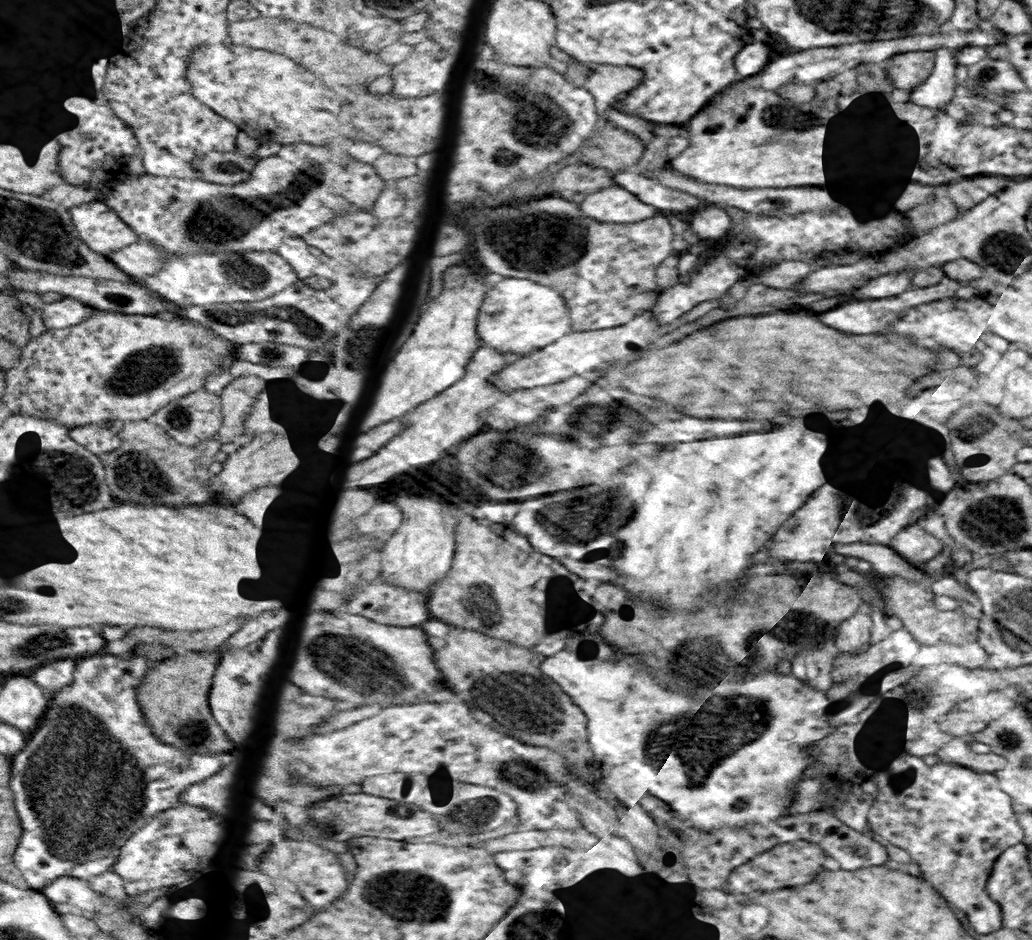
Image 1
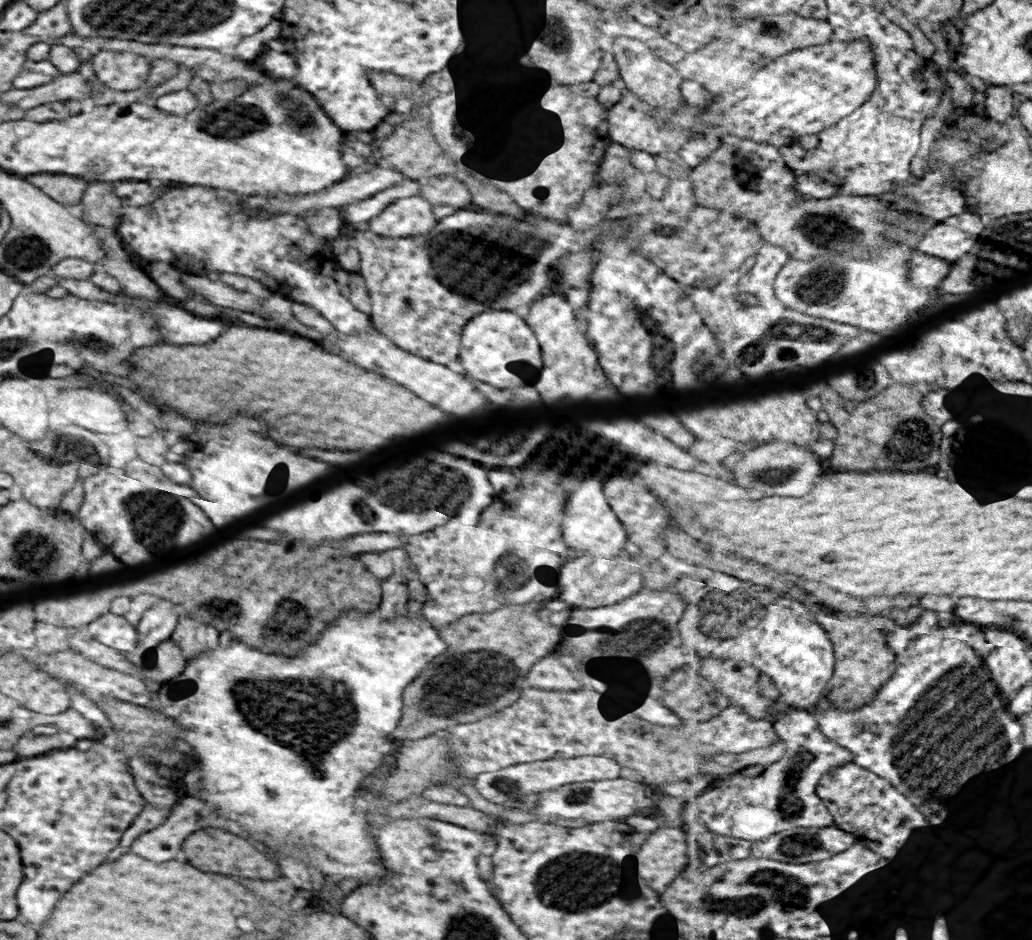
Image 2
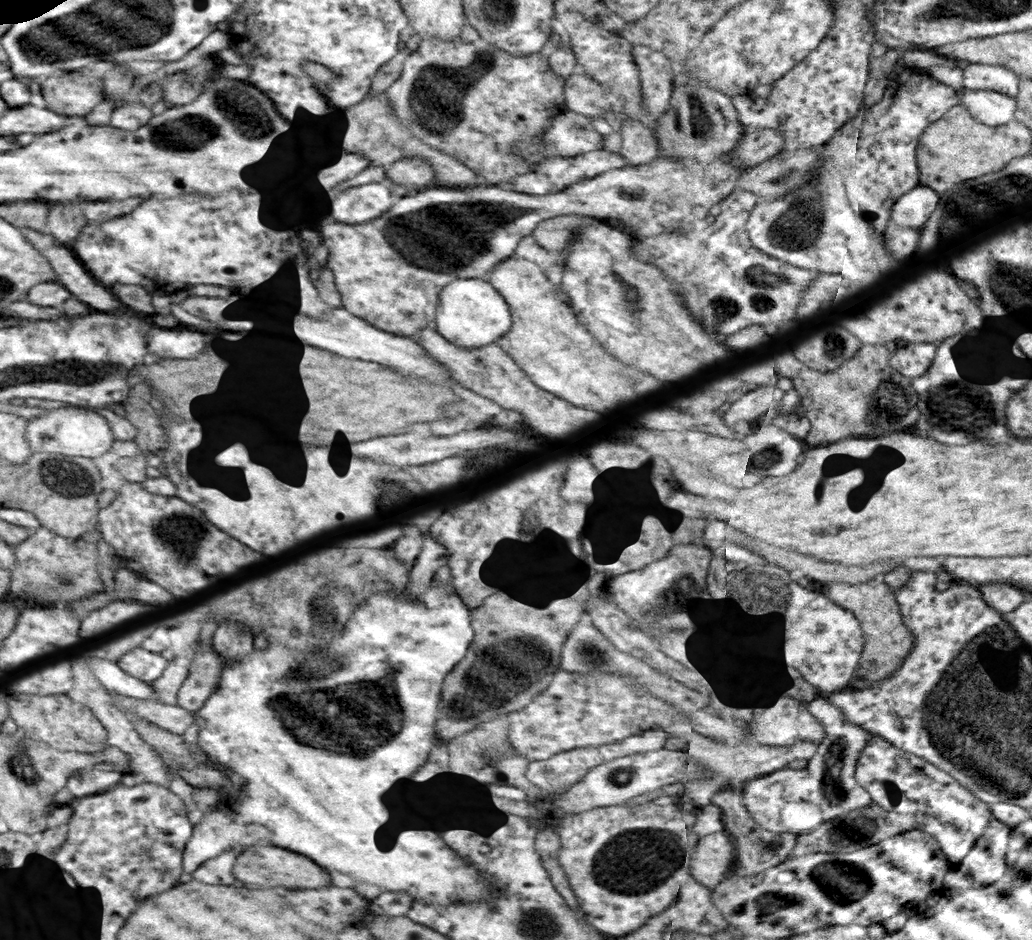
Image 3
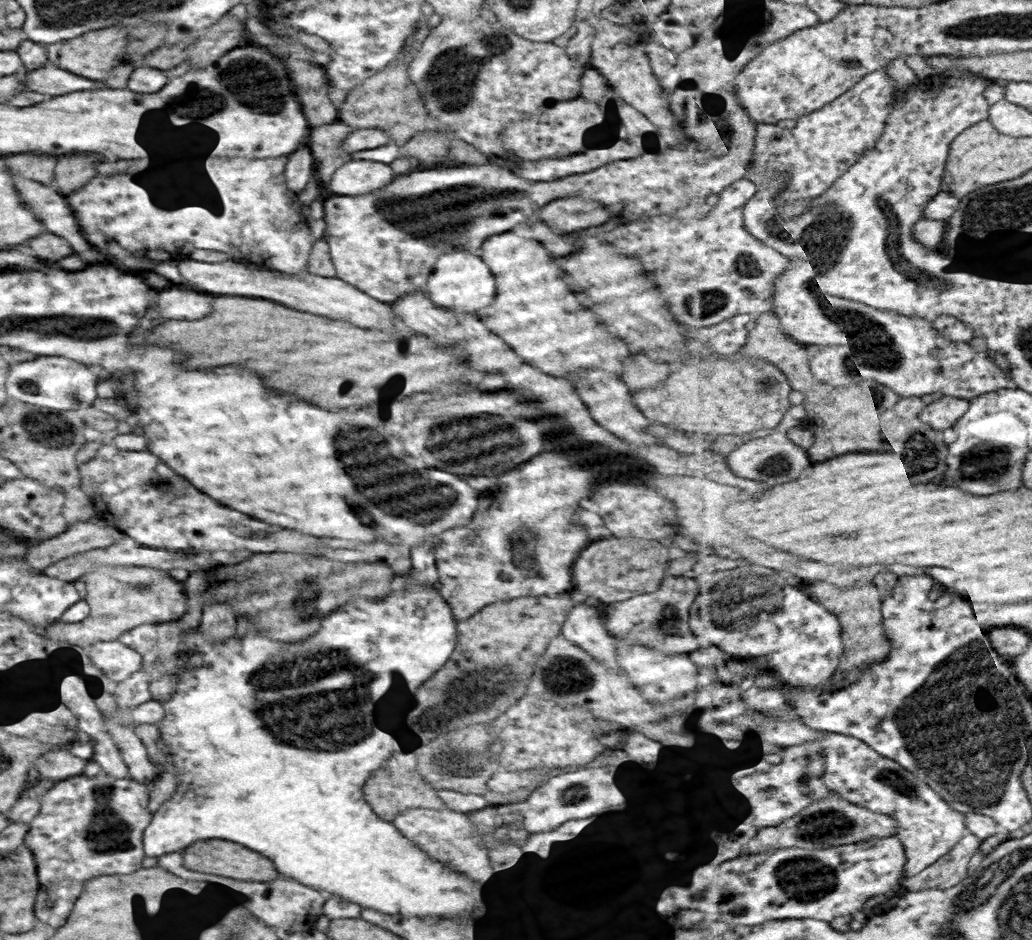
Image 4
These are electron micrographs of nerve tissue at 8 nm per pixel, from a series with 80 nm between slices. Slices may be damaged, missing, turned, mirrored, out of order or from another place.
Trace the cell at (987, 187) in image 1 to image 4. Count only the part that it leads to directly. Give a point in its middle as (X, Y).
(39, 168)

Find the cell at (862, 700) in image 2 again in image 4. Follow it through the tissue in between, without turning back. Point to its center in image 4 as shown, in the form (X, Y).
(859, 607)

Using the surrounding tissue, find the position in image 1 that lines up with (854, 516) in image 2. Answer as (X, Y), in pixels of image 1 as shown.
(201, 545)

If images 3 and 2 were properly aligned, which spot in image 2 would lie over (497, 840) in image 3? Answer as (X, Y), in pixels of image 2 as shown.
(437, 845)

